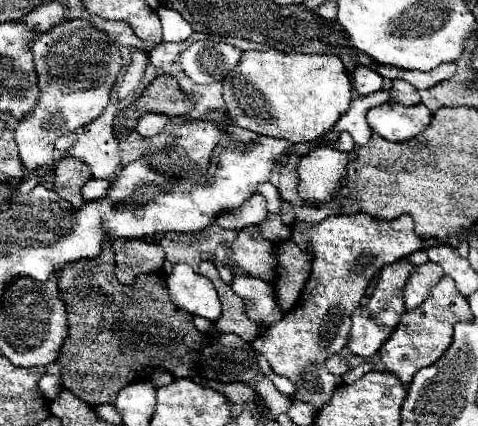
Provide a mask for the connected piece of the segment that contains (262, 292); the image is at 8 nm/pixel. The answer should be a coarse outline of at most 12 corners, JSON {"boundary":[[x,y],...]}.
{"boundary":[[234,276],[230,286],[244,298],[246,314],[268,326],[282,320],[272,284]]}

